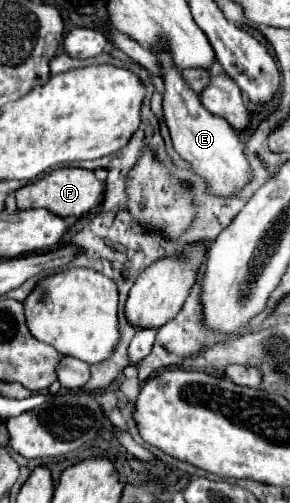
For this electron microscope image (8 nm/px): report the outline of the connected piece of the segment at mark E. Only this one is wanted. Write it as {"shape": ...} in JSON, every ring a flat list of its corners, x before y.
{"shape":[[155,53,163,65,163,81,165,81,165,99,163,99,163,113,165,123,171,131,173,149,191,165,191,169,201,175,205,181,207,193,217,197,231,197,239,193,245,185,253,181,253,171,243,153,243,143,237,131,221,117,211,115,199,101,199,97,187,87,179,69,171,63,169,53]]}

